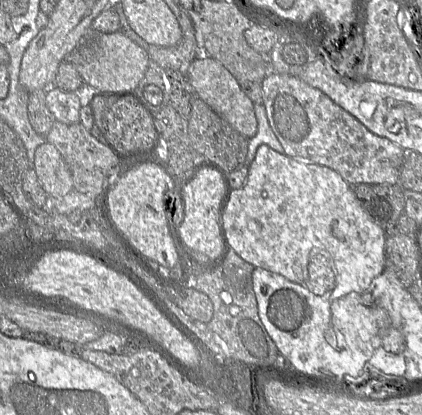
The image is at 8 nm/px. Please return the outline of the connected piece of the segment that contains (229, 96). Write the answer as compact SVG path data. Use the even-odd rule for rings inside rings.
M199 53L186 67L186 76L195 96L204 101L219 117L246 138L252 138L258 129L254 103L242 91L237 79L217 60Z

